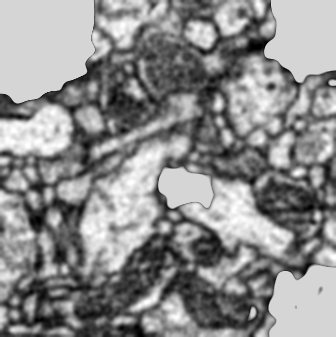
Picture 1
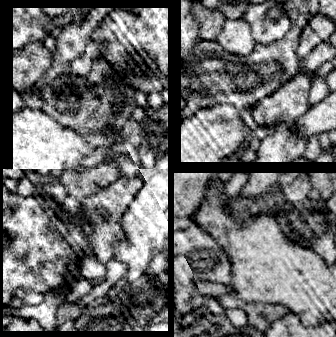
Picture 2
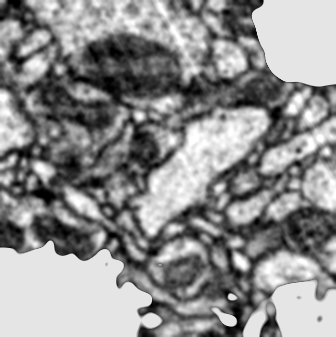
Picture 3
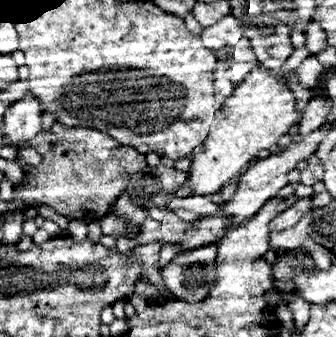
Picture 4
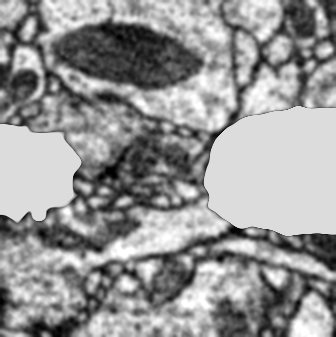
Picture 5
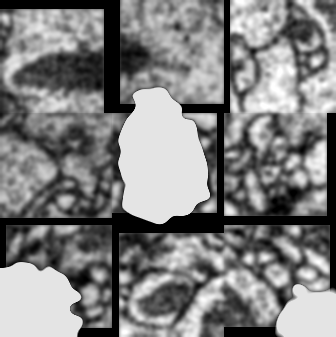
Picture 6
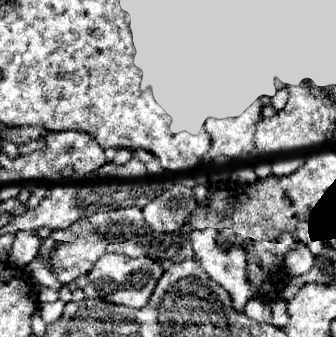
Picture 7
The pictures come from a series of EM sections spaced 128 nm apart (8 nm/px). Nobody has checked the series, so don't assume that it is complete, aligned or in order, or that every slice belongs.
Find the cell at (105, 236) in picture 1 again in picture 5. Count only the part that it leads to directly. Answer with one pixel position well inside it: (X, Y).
(272, 100)

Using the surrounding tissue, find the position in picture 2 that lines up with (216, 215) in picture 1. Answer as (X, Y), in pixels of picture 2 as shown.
(229, 230)

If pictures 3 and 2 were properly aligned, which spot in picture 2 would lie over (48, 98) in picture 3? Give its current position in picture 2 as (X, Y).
(65, 117)

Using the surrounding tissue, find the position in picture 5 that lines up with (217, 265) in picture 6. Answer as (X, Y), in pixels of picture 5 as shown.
(215, 252)

